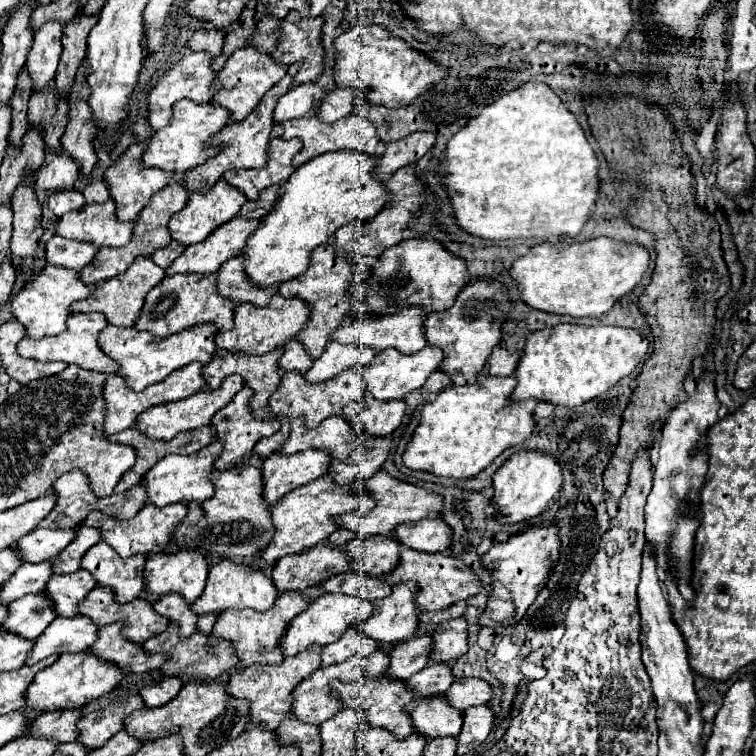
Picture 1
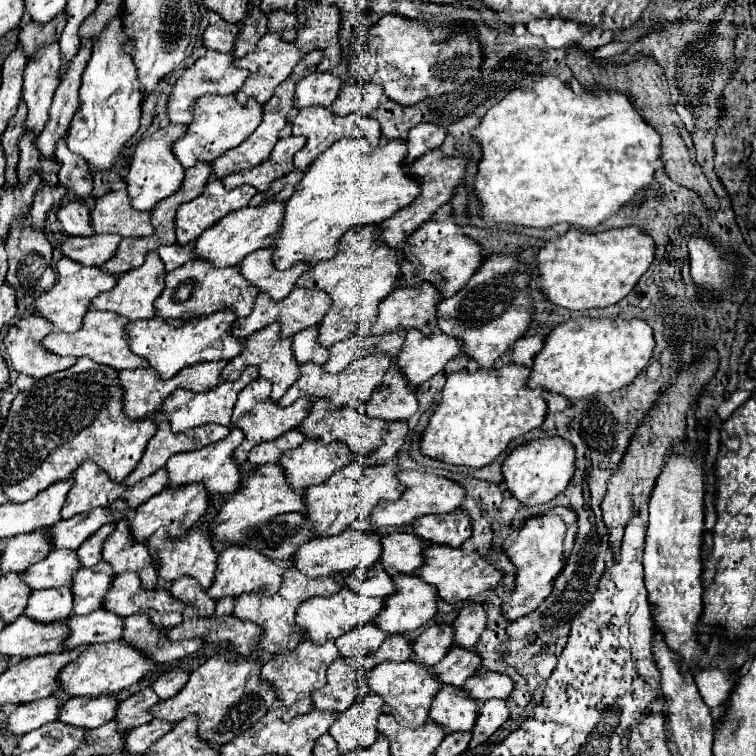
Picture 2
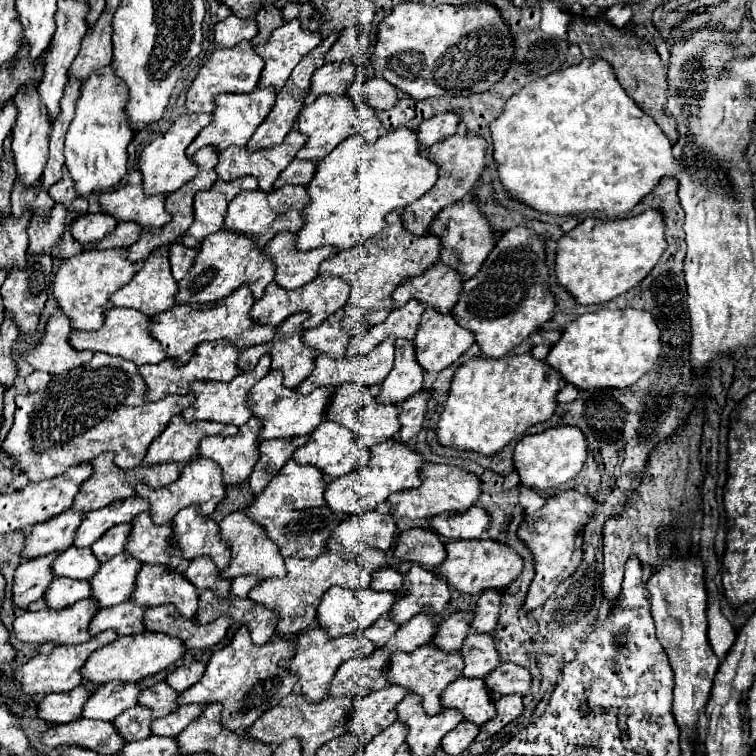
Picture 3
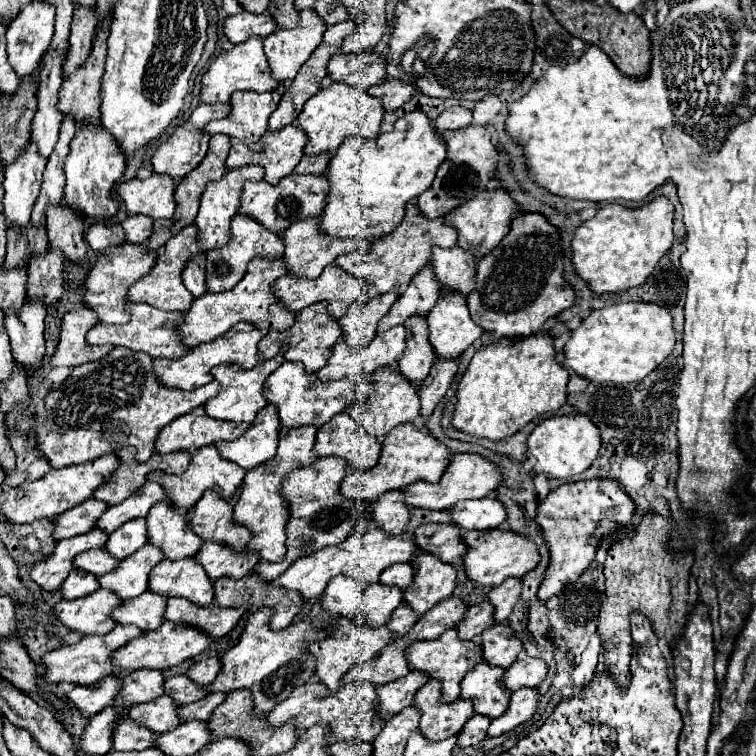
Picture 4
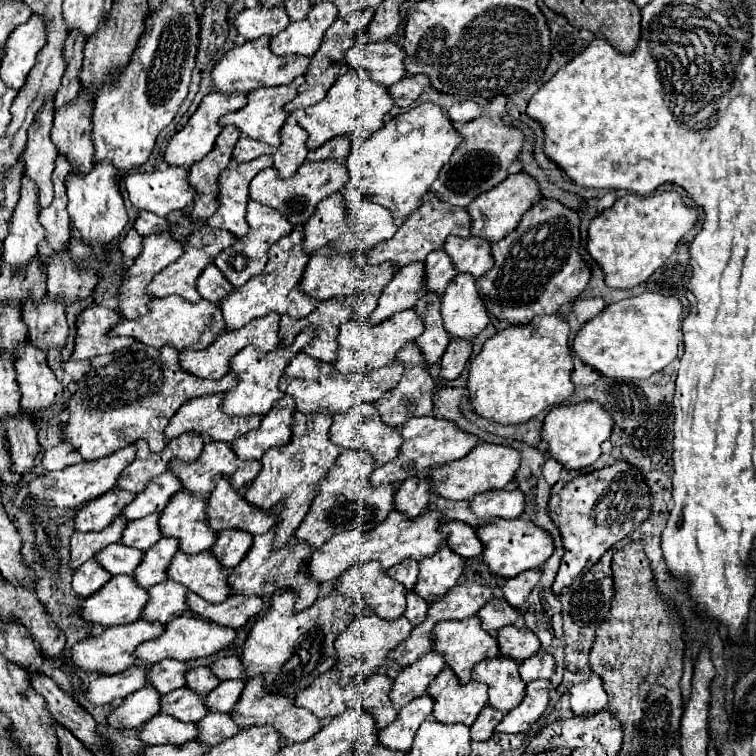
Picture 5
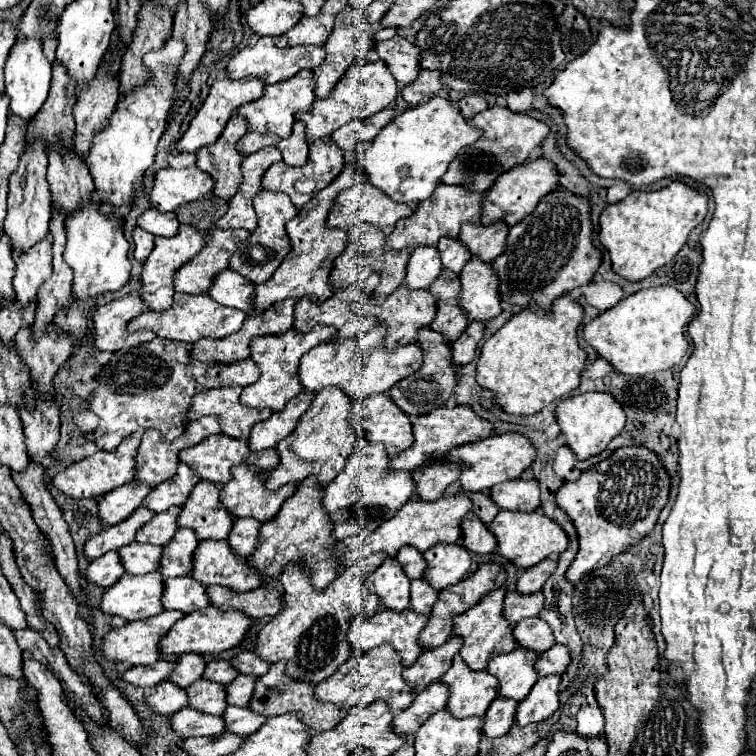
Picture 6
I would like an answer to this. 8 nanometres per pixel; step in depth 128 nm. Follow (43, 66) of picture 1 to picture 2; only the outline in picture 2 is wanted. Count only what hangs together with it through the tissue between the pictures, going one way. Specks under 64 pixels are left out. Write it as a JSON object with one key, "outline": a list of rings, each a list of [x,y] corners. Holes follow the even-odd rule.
{"outline":[[[58,44],[44,46],[36,52],[36,60],[26,64],[24,70],[24,102],[28,106],[28,116],[24,130],[34,136],[34,144],[48,124],[48,112],[52,96],[58,88],[60,70],[60,48]]]}

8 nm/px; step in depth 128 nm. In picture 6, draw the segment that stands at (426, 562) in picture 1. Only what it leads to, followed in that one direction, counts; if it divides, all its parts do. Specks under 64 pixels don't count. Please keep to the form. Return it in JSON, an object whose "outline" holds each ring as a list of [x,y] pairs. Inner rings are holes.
{"outline":[[[500,510],[494,522],[488,526],[490,532],[498,540],[498,554],[502,554],[506,560],[512,560],[514,564],[522,568],[530,568],[550,554],[562,554],[568,548],[568,534],[560,524],[548,520],[542,512],[508,512]]]}

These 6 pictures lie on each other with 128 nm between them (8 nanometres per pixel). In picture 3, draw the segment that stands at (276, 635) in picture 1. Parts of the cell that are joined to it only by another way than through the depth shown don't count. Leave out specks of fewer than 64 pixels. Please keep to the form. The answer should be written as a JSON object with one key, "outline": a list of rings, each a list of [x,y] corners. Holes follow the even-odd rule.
{"outline":[[[362,548],[360,560],[344,560],[336,556],[334,552],[324,552],[316,556],[314,560],[310,558],[286,558],[286,576],[282,578],[272,578],[272,580],[262,580],[248,596],[272,610],[278,610],[278,628],[276,632],[280,636],[294,636],[302,632],[304,628],[310,626],[310,622],[316,616],[316,608],[324,596],[324,592],[330,586],[346,586],[346,588],[368,588],[372,574],[384,566],[388,566],[390,556],[388,552],[376,552],[376,548]]]}

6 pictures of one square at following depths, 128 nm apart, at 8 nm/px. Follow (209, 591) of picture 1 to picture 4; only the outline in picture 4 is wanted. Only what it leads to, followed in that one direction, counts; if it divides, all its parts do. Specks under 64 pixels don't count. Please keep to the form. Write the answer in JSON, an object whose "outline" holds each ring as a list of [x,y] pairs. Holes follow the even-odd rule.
{"outline":[[[316,426],[304,428],[282,428],[278,452],[272,460],[256,466],[252,472],[246,474],[246,484],[242,486],[240,500],[234,506],[234,520],[254,532],[254,538],[248,542],[248,548],[254,548],[260,560],[266,562],[280,562],[286,554],[286,532],[284,524],[288,524],[288,512],[284,504],[284,496],[280,496],[280,484],[284,484],[284,476],[292,468],[304,468],[308,464],[316,464],[316,456],[312,446],[316,442]]]}

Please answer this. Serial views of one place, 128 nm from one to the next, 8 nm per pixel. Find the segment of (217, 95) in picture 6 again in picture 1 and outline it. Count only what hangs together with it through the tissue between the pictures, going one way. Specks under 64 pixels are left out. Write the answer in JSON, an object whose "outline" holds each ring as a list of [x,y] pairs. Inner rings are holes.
{"outline":[[[132,144],[128,148],[128,152],[122,154],[122,158],[118,162],[114,162],[106,172],[104,172],[104,180],[110,186],[110,196],[116,202],[116,216],[118,220],[126,222],[126,220],[136,220],[138,214],[148,206],[148,202],[152,200],[152,196],[156,192],[160,192],[162,188],[166,188],[172,180],[174,180],[174,172],[162,170],[162,168],[148,168],[144,166],[142,158],[140,158],[142,150],[138,150],[138,144]]]}

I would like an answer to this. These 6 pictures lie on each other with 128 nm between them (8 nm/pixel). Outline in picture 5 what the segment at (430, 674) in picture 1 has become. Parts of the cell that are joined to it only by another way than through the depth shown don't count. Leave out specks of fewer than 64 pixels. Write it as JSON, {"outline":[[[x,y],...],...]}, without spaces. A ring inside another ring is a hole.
{"outline":[[[504,626],[502,630],[498,630],[496,640],[500,646],[500,654],[514,660],[526,660],[540,650],[540,638],[524,626]]]}

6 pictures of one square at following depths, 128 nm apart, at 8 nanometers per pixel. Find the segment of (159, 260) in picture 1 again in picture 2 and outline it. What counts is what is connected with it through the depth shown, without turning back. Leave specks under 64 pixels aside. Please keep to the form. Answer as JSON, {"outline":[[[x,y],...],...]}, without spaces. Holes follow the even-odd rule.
{"outline":[[[162,244],[158,248],[158,254],[160,254],[160,258],[162,258],[162,262],[164,262],[164,266],[166,266],[168,272],[172,272],[174,268],[180,268],[188,260],[192,260],[194,258],[192,252],[194,252],[194,244],[186,244],[186,246],[182,246],[182,244],[164,246]]]}

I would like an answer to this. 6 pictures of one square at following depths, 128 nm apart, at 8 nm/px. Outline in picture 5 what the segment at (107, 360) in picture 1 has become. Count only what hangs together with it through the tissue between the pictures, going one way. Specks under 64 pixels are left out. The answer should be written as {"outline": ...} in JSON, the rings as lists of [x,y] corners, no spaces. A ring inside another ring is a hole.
{"outline":[[[166,296],[154,298],[150,304],[150,312],[140,320],[122,320],[110,332],[110,336],[132,336],[148,346],[172,346],[176,350],[184,348],[204,348],[204,342],[212,344],[212,340],[224,332],[224,318],[216,304],[208,300],[198,300],[196,304],[184,300],[182,296]]]}

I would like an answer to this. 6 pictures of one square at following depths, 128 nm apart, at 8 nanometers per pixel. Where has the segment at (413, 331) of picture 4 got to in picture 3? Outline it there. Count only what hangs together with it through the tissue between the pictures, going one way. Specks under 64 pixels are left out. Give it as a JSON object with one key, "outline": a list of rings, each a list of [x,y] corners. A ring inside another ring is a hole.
{"outline":[[[396,340],[394,368],[382,382],[378,392],[380,402],[400,404],[408,396],[416,394],[424,386],[424,370],[416,364],[416,352],[412,352],[412,340]]]}

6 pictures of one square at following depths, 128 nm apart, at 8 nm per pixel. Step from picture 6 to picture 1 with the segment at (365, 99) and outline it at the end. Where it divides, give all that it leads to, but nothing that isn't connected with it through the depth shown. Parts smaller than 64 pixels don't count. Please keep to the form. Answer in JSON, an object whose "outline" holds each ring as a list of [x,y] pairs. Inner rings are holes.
{"outline":[[[350,114],[346,118],[340,118],[340,120],[336,120],[336,124],[324,124],[318,116],[288,120],[288,122],[284,122],[284,134],[282,134],[282,138],[286,138],[286,140],[288,138],[300,138],[304,142],[304,148],[292,160],[294,168],[300,168],[302,164],[306,164],[308,160],[312,160],[314,156],[320,156],[320,154],[332,152],[332,150],[352,148],[352,150],[358,150],[362,154],[376,154],[376,144],[378,144],[376,130],[360,114]]]}

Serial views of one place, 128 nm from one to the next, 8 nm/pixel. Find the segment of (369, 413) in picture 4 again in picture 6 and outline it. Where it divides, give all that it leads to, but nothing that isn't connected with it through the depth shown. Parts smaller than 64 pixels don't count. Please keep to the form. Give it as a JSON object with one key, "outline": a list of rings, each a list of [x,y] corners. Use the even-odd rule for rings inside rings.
{"outline":[[[430,326],[422,328],[414,338],[414,342],[424,348],[424,364],[414,372],[414,376],[400,380],[400,384],[396,384],[390,390],[390,396],[394,398],[394,402],[410,416],[432,412],[434,408],[444,406],[446,400],[454,396],[458,386],[458,372],[452,360],[452,344],[444,344],[444,336],[440,336],[438,332],[432,332]]]}

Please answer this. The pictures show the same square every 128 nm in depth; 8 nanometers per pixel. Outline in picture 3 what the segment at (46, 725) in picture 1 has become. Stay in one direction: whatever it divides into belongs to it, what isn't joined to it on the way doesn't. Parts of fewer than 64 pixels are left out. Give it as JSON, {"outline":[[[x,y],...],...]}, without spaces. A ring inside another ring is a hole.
{"outline":[[[104,684],[96,688],[92,698],[86,702],[82,716],[84,718],[94,718],[94,720],[116,720],[126,708],[132,708],[138,704],[138,694],[140,694],[138,684]]]}

